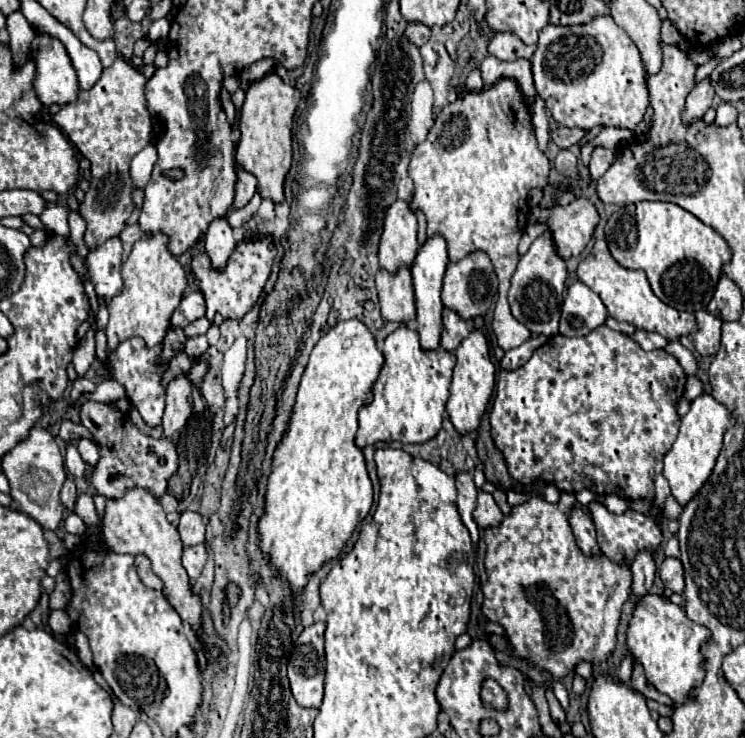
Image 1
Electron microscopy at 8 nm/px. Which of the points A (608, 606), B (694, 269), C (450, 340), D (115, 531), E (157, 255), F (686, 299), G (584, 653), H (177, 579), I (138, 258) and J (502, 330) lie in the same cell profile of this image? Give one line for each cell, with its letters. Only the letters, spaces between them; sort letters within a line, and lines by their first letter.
A G
B F
C
D H
E I
J

